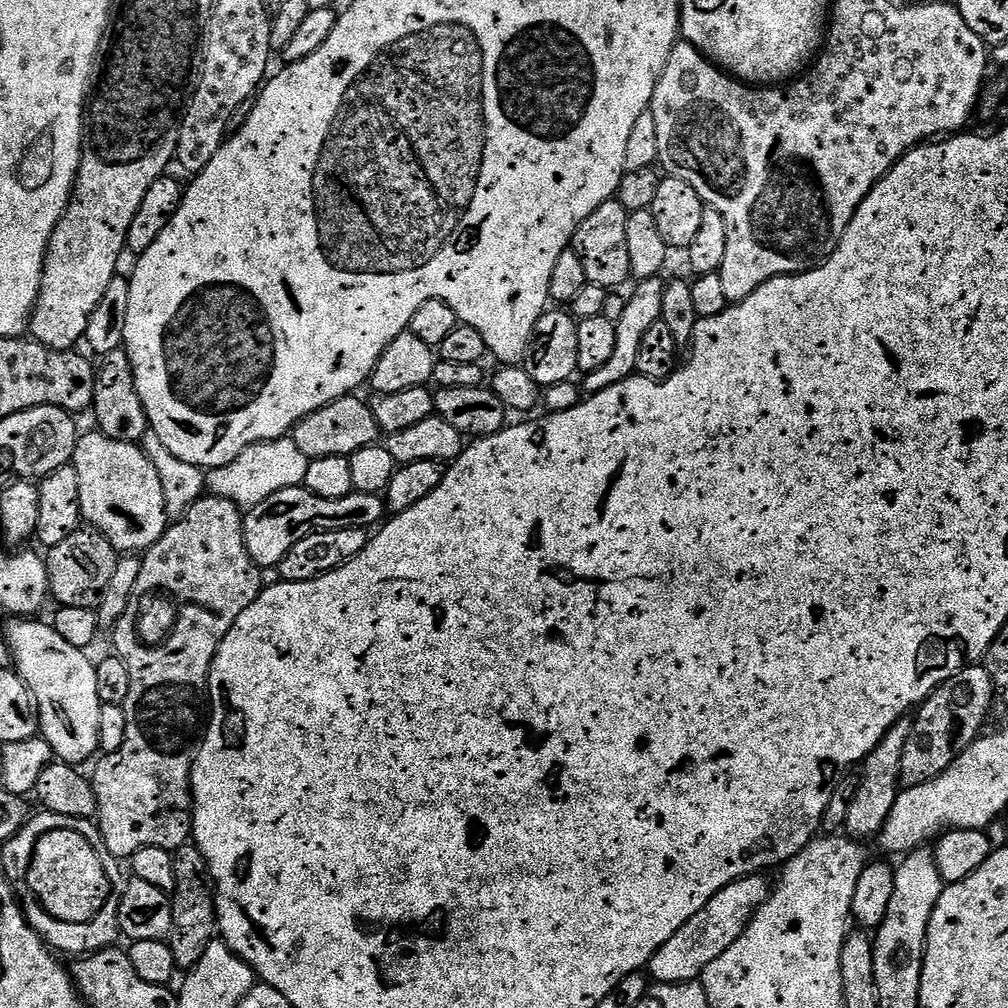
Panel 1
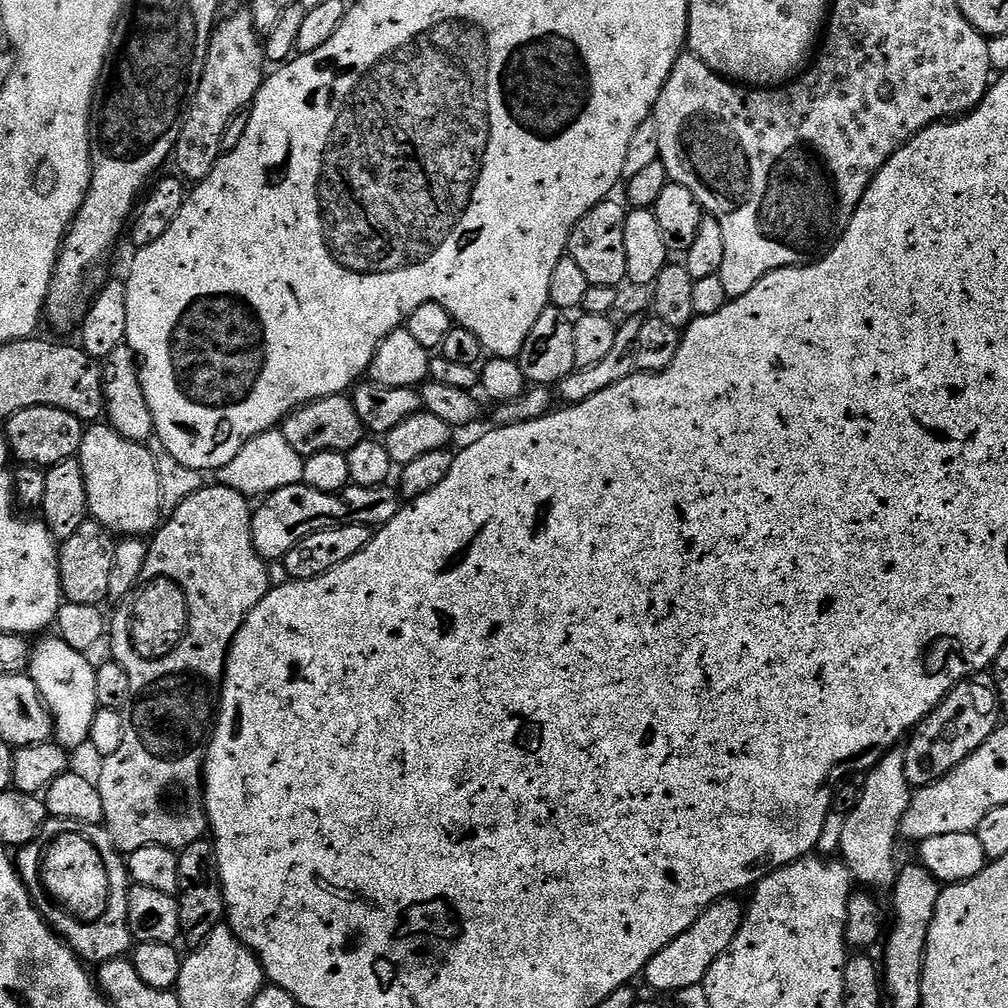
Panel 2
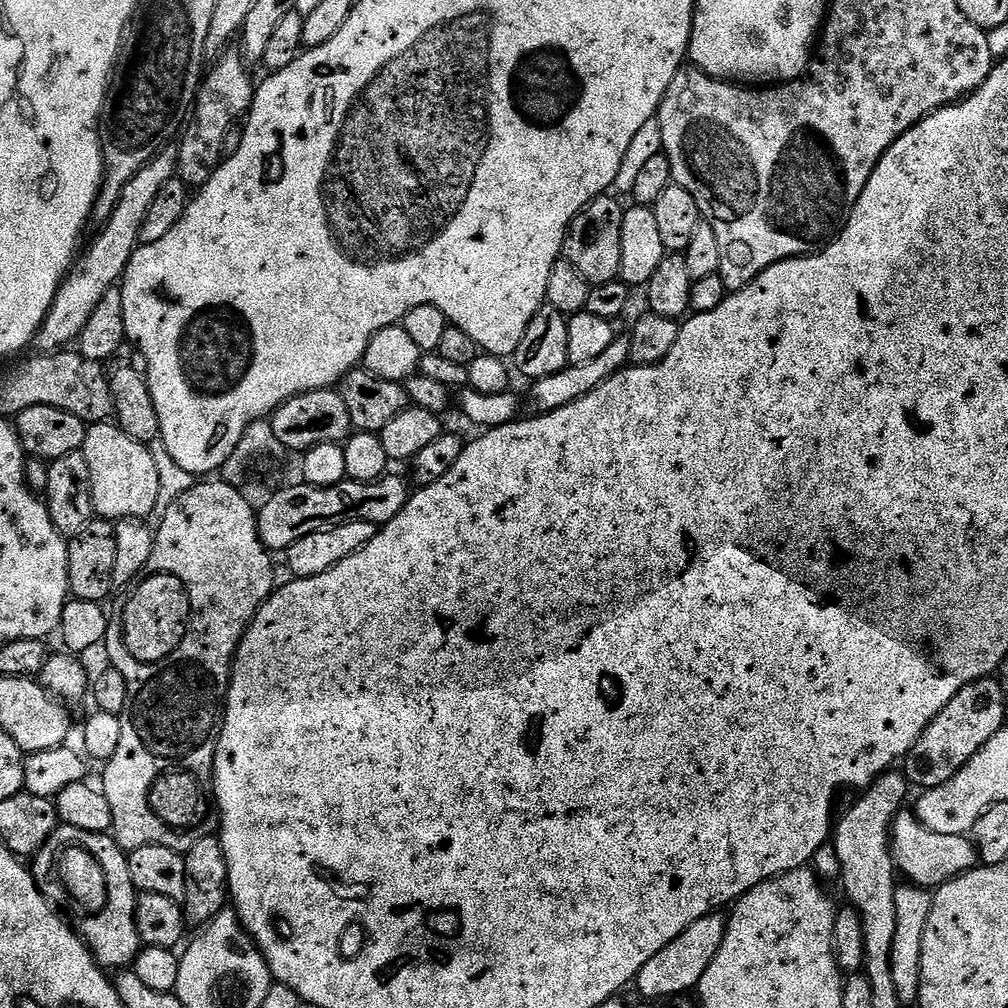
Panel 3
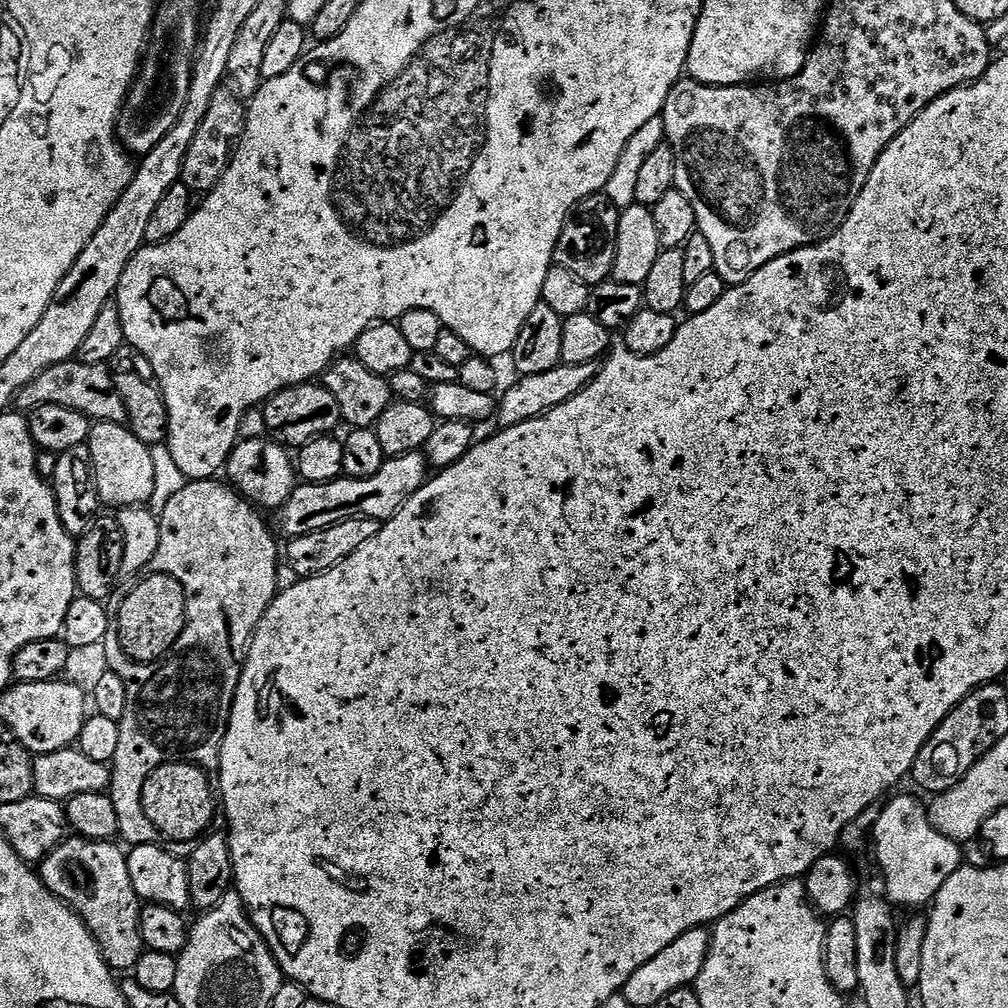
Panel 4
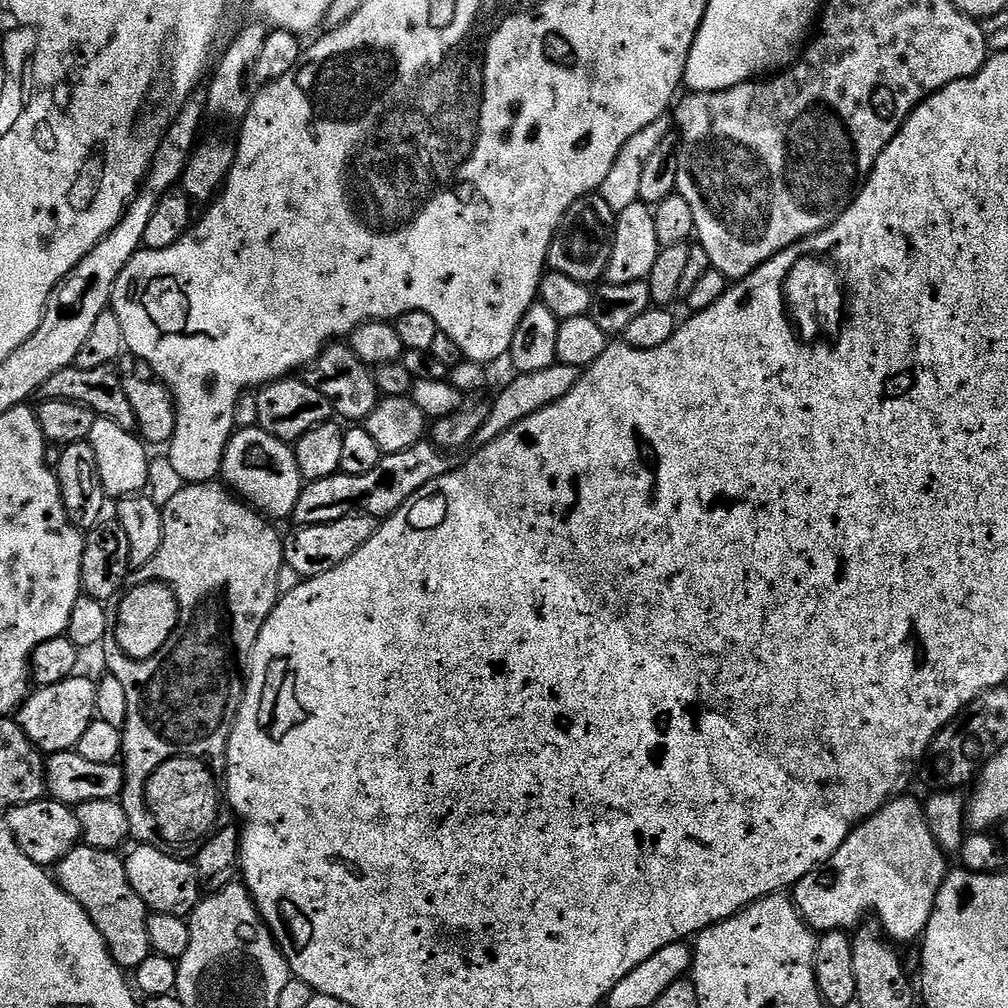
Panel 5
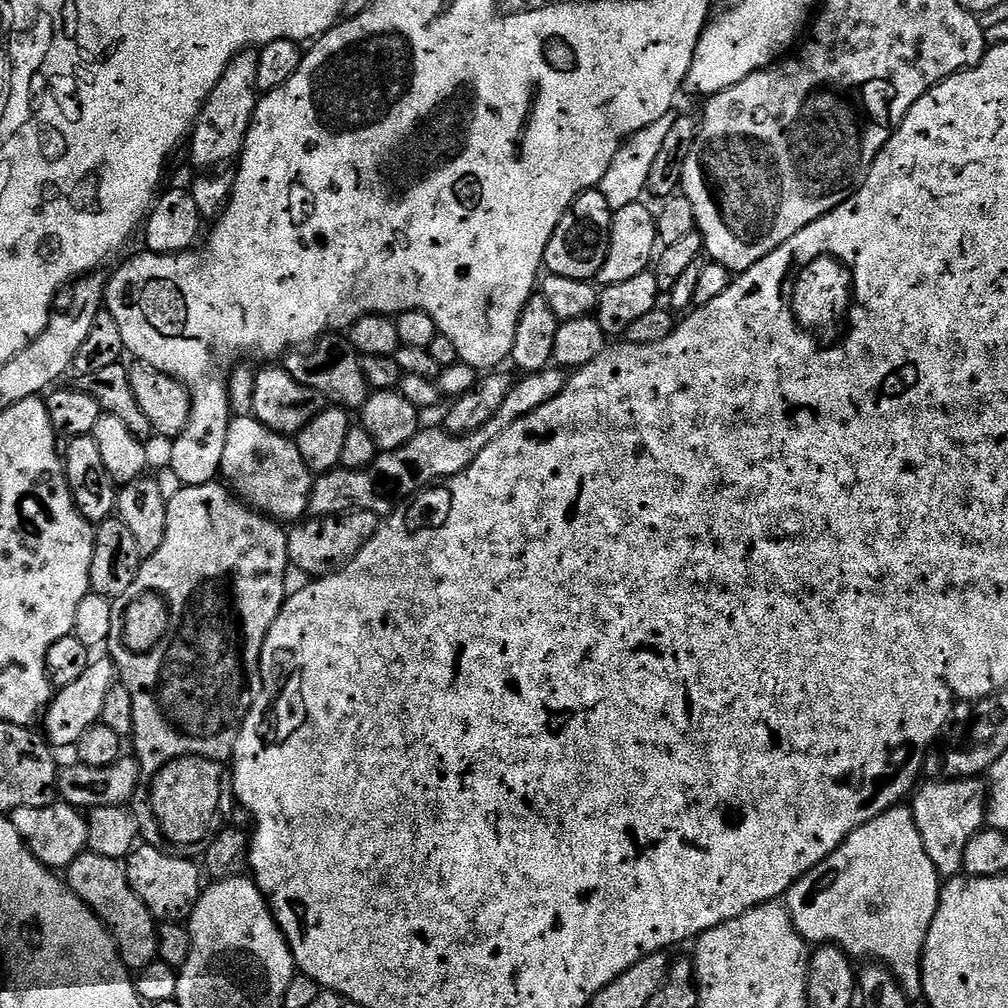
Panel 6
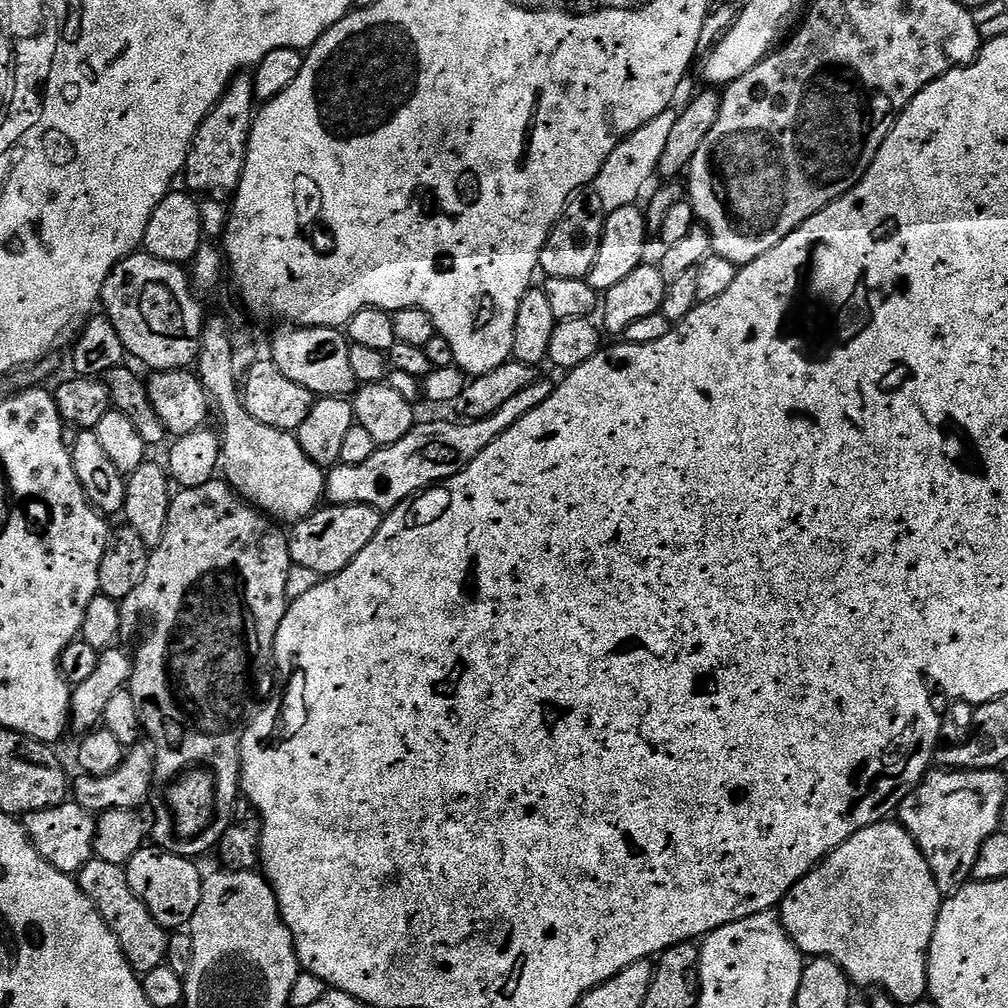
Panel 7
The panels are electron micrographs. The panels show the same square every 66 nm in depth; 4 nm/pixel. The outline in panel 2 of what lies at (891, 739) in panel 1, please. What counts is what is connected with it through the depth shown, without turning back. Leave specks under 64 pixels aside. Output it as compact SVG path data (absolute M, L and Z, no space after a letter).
M903 747L892 748L877 760L880 761L869 770L868 777L860 788L860 797L840 828L839 855L851 870L852 879L857 885L868 890L892 890L895 889L898 875L898 864L895 864L896 840L900 836L902 818L912 804L914 789L906 778Z

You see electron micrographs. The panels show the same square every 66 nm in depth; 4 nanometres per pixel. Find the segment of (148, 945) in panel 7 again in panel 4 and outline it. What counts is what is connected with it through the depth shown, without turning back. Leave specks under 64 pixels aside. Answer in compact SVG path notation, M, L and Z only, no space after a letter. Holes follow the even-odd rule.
M65 838L47 858L40 861L38 875L44 885L58 899L63 900L92 931L108 967L117 974L123 974L131 973L135 969L138 958L142 958L146 947L142 930L139 928L142 901L138 894L134 894L134 886L130 886L130 870L125 849L115 848L116 846L115 843L103 840ZM82 864L88 868L84 868L84 872L90 874L80 876ZM84 878L94 884L86 886Z

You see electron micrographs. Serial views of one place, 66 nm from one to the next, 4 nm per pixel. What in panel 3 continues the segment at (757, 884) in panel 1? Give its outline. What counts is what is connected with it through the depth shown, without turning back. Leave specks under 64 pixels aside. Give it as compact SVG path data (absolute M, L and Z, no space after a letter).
M713 914L698 918L698 922L682 930L682 934L678 934L678 938L674 938L674 942L666 946L666 950L658 950L658 954L654 954L654 958L650 958L646 966L642 966L642 970L636 975L634 988L646 999L657 1002L691 993L691 988L692 991L699 989L702 974L706 974L706 966L714 962L714 954L718 954L727 929L728 921L723 915Z

